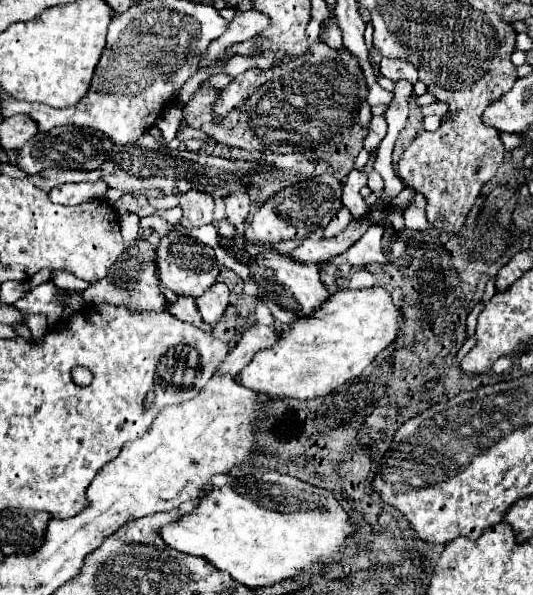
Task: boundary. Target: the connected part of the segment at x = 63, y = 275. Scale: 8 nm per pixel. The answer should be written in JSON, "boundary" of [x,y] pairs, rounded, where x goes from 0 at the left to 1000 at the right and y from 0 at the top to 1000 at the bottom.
{"boundary":[[[107,454],[99,461],[99,474],[111,481],[111,484],[122,484],[122,487],[159,487],[167,481],[167,474],[144,467],[137,457],[129,454]]]}

